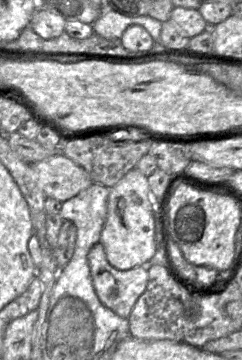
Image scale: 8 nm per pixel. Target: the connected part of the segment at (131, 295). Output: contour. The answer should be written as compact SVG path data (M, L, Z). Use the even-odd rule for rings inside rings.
M101 242L92 246L87 257L92 284L101 303L117 315L128 318L137 299L147 287L148 270L141 266L129 270L118 270L114 268L107 260L104 246Z

